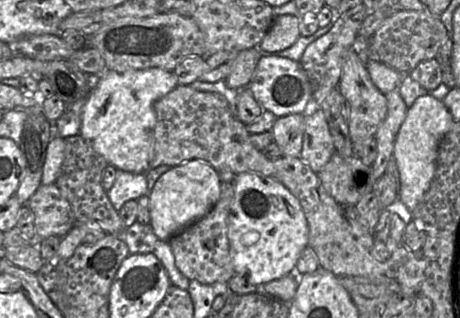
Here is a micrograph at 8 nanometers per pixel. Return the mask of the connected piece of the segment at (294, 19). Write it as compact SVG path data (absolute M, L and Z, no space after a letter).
M299 16L275 17L258 47L262 53L276 53L292 46L300 35Z

